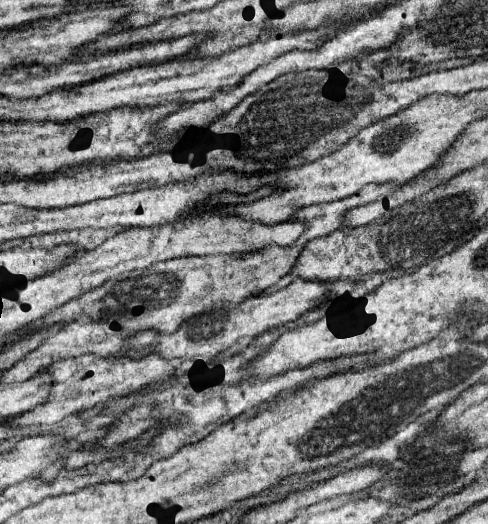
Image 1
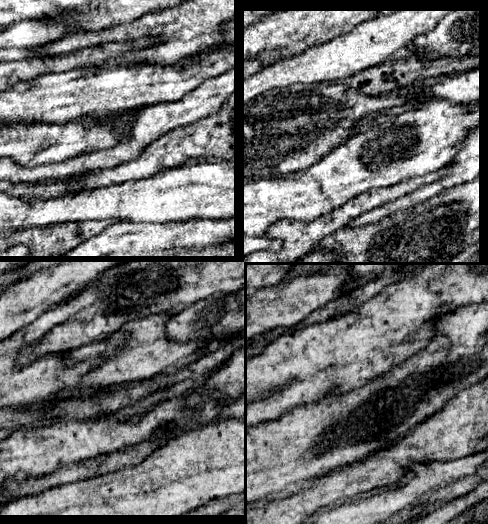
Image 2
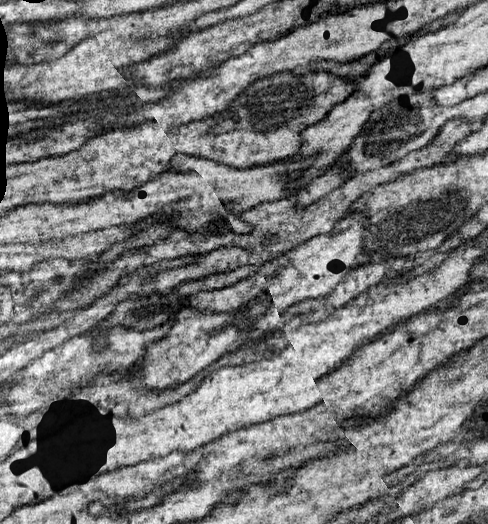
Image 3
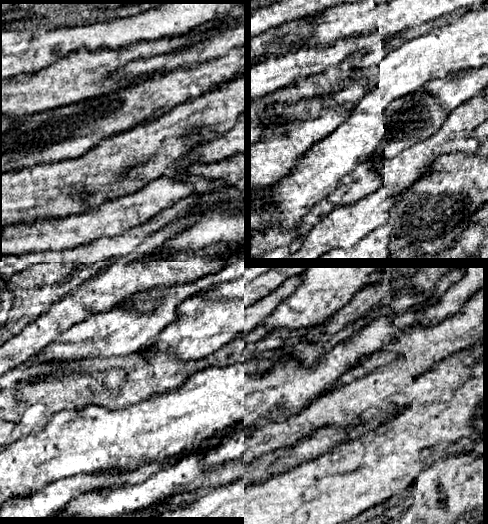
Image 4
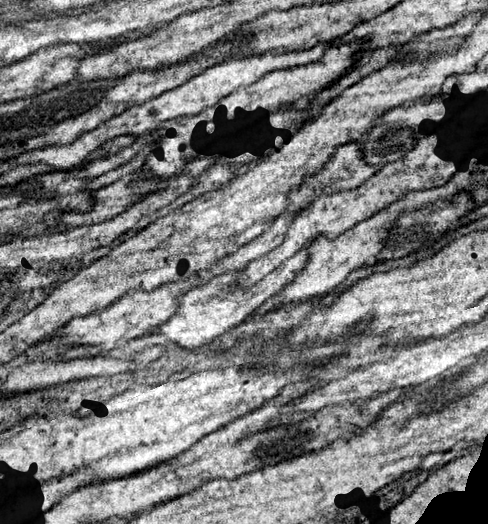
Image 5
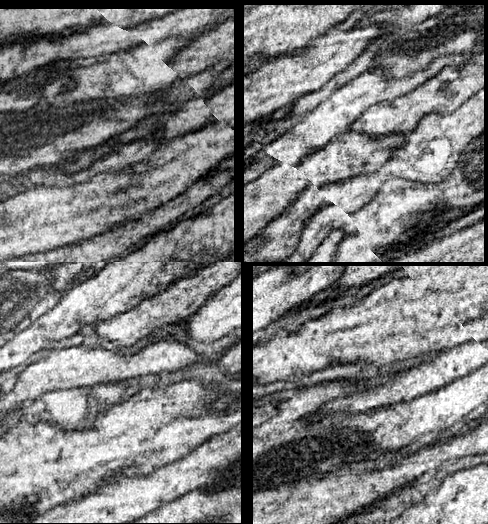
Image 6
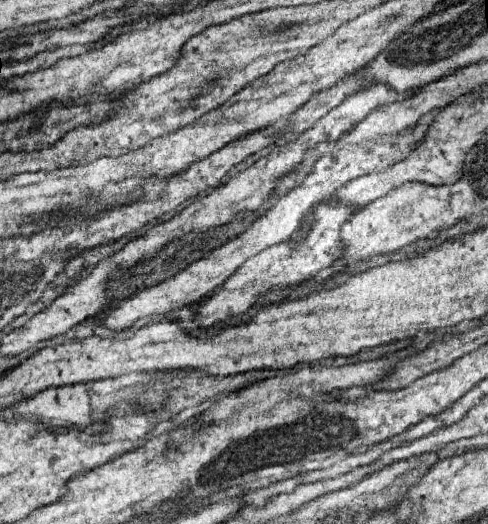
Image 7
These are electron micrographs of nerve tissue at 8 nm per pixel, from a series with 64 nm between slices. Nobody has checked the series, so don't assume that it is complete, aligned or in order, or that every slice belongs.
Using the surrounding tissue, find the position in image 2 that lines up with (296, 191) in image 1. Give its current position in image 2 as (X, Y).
(286, 202)

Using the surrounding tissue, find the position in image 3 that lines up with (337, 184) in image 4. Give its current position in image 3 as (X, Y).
(324, 168)

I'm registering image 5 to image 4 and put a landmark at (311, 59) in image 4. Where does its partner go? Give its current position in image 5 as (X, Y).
(292, 54)

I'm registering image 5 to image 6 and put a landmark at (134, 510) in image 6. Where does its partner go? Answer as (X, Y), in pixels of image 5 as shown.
(142, 502)

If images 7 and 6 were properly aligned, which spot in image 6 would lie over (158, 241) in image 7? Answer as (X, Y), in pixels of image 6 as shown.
(155, 256)

